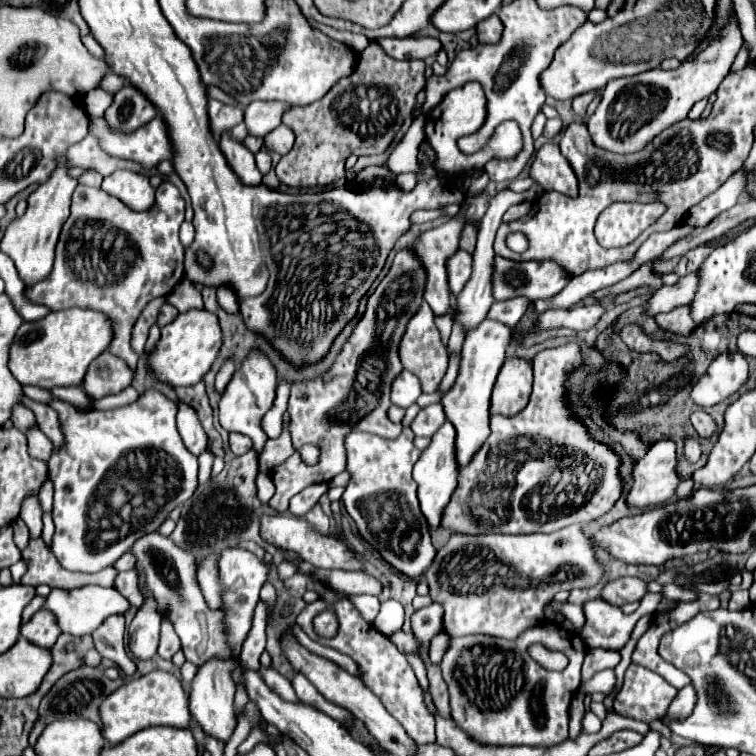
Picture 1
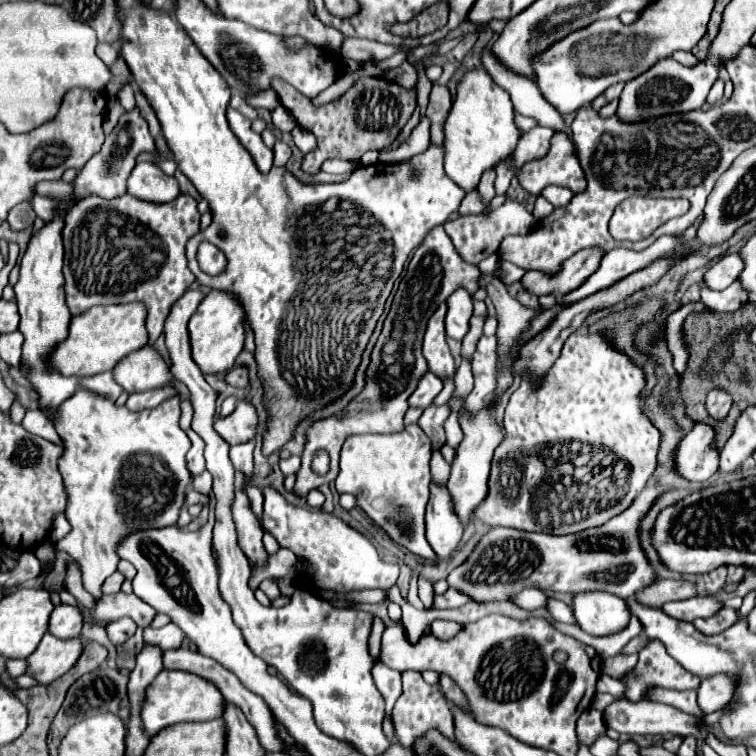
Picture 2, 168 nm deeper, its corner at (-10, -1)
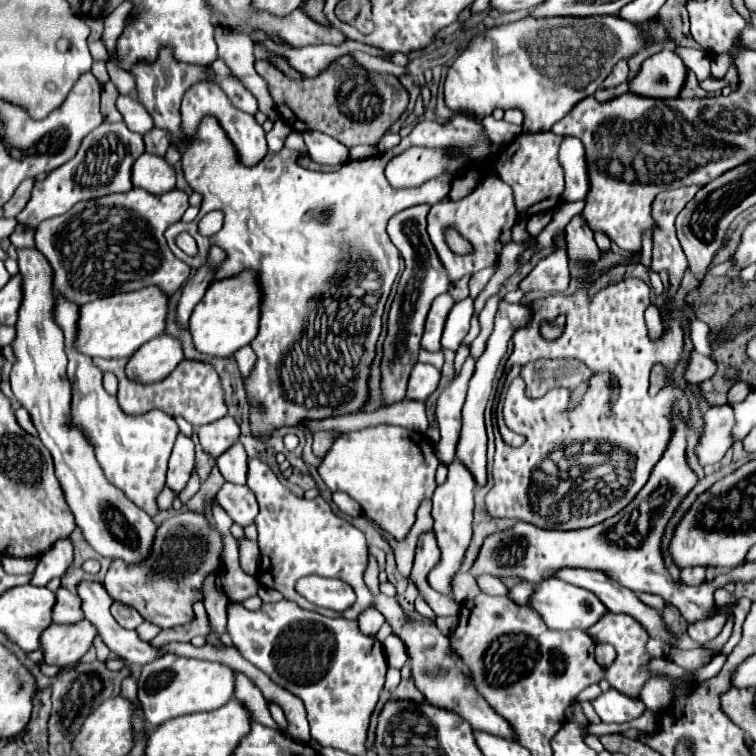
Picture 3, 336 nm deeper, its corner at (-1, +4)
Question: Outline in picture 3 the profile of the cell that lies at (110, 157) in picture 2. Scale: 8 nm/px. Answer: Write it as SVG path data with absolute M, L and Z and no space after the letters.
M103 122L99 128L95 128L93 132L89 132L83 138L75 158L71 158L69 162L65 162L63 166L59 166L57 170L47 174L43 180L35 182L31 200L15 216L15 220L19 224L25 224L27 214L35 214L39 218L39 214L43 216L43 212L51 212L51 210L55 212L57 202L59 202L59 214L65 214L77 202L101 198L101 196L107 196L113 192L129 192L133 188L131 166L143 152L145 152L143 136L131 132L125 126L125 122L115 122L115 124Z

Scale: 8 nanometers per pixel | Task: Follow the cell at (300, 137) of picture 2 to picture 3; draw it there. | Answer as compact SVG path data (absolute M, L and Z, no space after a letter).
M303 132L307 154L313 162L319 164L343 164L347 162L347 148L341 146L341 142L333 140L331 136L325 136L321 132Z

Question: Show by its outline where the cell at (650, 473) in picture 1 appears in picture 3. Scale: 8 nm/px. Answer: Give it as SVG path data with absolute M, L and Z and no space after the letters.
M729 404L715 406L705 414L705 422L707 426L697 446L701 466L717 464L725 456L725 452L733 446L733 426L735 426L733 408Z

